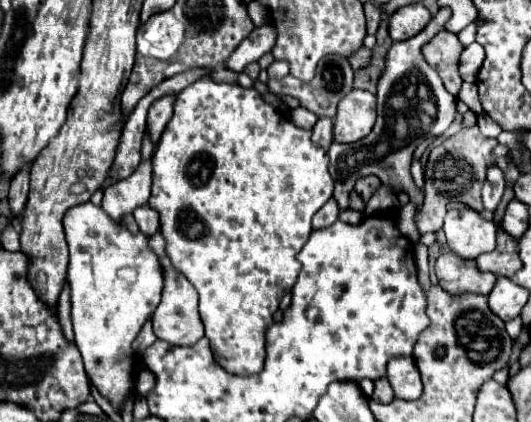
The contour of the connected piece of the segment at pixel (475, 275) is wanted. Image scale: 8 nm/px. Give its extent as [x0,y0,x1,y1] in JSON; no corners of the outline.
[435,253,497,295]

